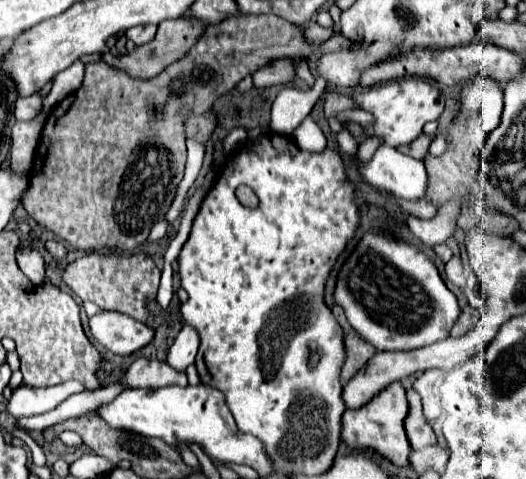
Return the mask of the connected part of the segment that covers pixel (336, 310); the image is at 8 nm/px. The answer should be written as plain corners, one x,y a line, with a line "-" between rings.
333,305
331,311
333,311
335,319
339,321
339,325
343,327
343,341
345,341
347,357
341,367
341,383
345,385
375,355
375,349
371,345
365,345
365,341
361,341
361,337
357,337
357,333
353,333
353,329
349,329
349,323
345,321
341,307

